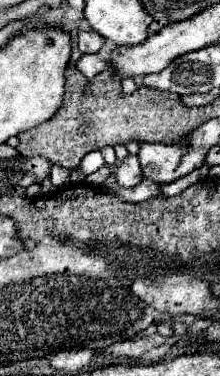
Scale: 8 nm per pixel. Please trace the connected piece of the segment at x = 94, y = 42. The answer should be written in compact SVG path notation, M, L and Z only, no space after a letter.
M79 31L77 47L81 53L97 53L103 45L105 39L101 39L101 35L97 35L95 31Z

